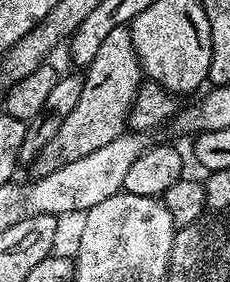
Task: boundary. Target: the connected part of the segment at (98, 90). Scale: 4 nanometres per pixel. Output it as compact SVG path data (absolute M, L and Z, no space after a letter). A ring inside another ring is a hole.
M130 26L112 29L101 41L101 49L97 49L97 57L85 69L81 101L77 101L77 109L61 121L61 129L57 129L53 141L37 153L33 164L36 176L42 177L53 173L53 169L61 169L61 165L70 165L80 157L86 157L97 149L109 145L118 135L128 130L127 118L129 109L137 97L139 87L145 76L143 66L139 63L137 53L133 49L133 37Z

